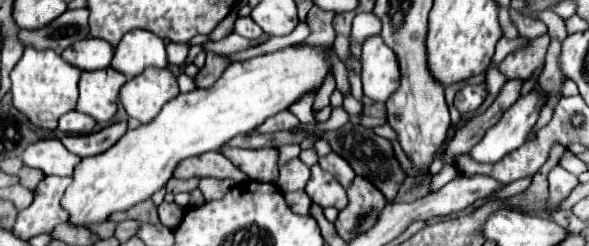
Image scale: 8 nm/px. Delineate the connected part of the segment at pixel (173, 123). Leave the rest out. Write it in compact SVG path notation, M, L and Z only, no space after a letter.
M293 44L245 62L231 62L211 88L179 94L163 106L155 120L127 130L107 152L83 158L75 166L73 182L61 198L61 206L69 210L69 224L101 224L113 212L123 212L137 202L149 200L167 184L181 160L219 150L233 136L247 134L303 96L317 94L325 78L333 74L327 52L329 46L323 44Z

